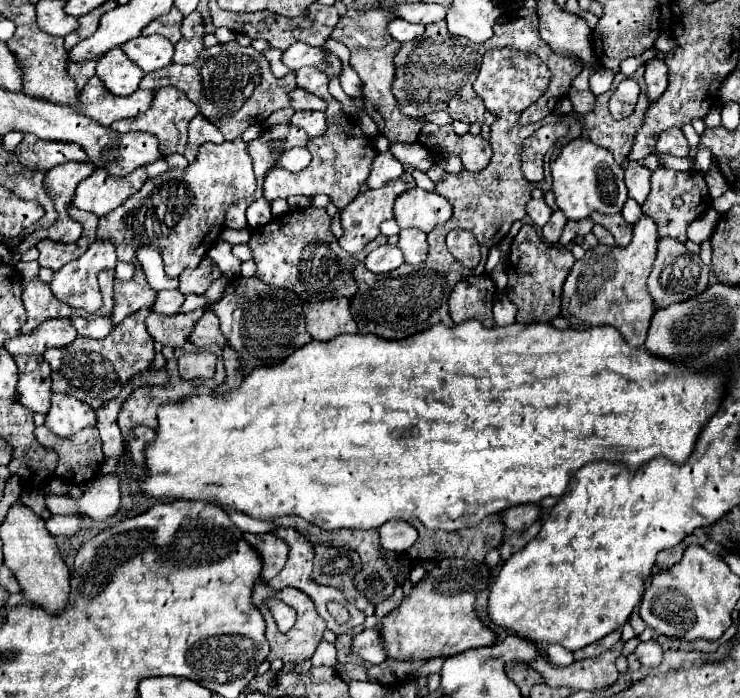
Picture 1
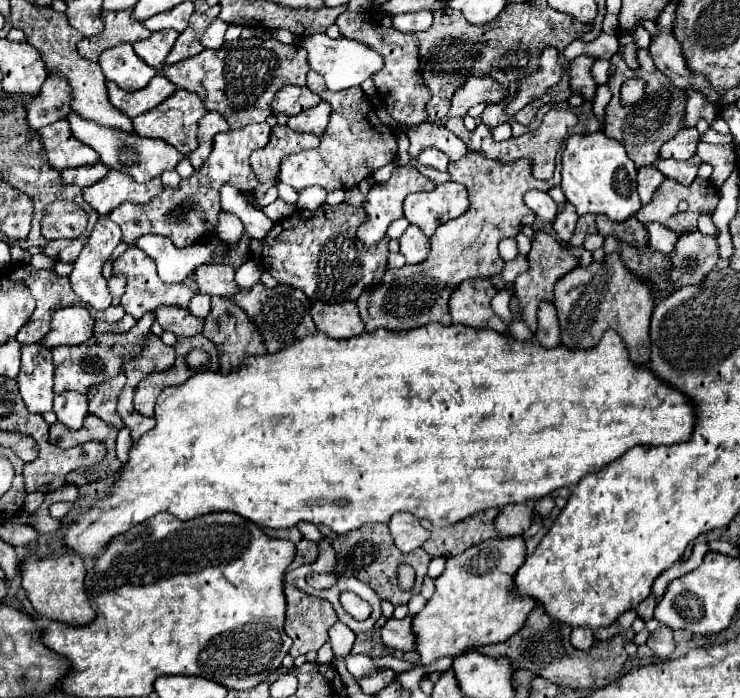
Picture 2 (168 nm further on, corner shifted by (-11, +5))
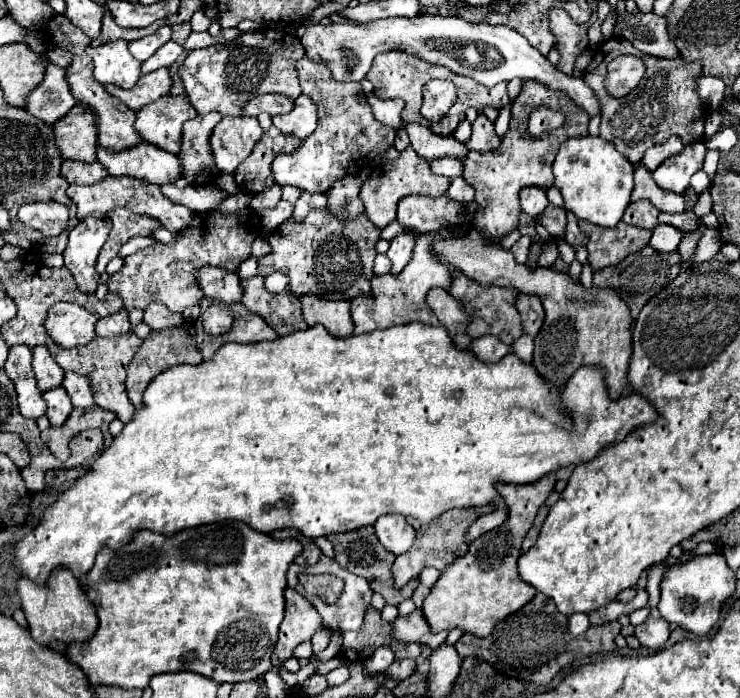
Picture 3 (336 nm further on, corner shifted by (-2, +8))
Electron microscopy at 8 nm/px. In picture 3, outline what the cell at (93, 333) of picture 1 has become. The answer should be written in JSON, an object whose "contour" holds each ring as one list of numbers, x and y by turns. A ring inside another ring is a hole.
{"contour":[[122,308,120,312,100,318,96,324,96,334,98,336,106,336,106,338,116,338,120,334,130,332,130,320,128,320,128,312]]}

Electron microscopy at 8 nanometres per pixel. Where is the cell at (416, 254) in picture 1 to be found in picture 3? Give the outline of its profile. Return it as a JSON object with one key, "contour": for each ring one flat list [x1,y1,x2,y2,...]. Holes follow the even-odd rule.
{"contour":[[398,234,390,242,388,258,392,260,392,274,402,272,402,268,408,264,408,260,412,256,412,248,414,248,414,236,412,234]]}

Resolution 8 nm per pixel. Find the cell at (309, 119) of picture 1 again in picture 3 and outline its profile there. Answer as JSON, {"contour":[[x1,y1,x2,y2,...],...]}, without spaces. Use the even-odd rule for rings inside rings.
{"contour":[[302,94,302,96,298,96,294,100,292,112,282,114,282,116,274,116,272,122,276,124,278,130,282,130,286,134,292,134,292,136,298,136,300,140,304,140,316,130,316,120,318,120,316,114,318,114,316,104,308,96]]}

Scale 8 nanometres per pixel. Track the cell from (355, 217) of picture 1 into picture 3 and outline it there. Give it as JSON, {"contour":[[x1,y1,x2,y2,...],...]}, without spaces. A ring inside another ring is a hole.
{"contour":[[410,146,400,152,400,158,396,162,388,162,382,164,380,168,376,168,370,178,364,182,362,190,360,190,360,198,364,202,366,208,366,216,368,220,378,228,386,228,394,218,396,218,396,204,410,194,426,194,426,196,442,196,446,194,450,186,450,178,446,176,438,176,434,172,430,172,430,164,426,160,422,160]]}

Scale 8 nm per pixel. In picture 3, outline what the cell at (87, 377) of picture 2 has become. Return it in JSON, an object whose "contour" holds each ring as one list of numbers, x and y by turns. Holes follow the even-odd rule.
{"contour":[[36,346,32,352,34,352,32,370,34,370,36,382,38,382,38,390,46,392,46,390,58,388,62,384,64,370,54,362,54,358,50,356,50,352,44,346]]}

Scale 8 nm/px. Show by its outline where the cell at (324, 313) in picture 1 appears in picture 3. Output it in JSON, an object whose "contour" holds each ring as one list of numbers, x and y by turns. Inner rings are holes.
{"contour":[[302,296,302,314,308,326,322,324,332,336,348,338,354,330,352,318,350,318,350,302,348,300,322,300,316,296]]}

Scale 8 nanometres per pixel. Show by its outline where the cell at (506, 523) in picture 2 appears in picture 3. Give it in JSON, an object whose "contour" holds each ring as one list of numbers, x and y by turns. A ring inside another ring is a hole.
{"contour":[[496,508,494,512,490,512,490,514,486,514,486,516,480,516,480,518,466,530,466,542,472,542,472,540,476,540,478,536,482,536,484,532,490,532,490,530,498,528,506,518,508,518,508,510,506,510,506,508]]}

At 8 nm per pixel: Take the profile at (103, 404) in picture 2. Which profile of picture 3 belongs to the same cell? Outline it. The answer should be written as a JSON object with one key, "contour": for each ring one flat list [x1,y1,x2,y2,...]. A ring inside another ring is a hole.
{"contour":[[64,372,64,380,62,380,62,388,68,392,72,404,78,408,90,408,94,406,94,396,90,390,90,382,88,378,74,374,74,372]]}

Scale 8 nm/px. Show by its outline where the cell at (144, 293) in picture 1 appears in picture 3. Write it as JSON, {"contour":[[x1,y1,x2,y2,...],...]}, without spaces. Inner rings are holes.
{"contour":[[252,208,240,212,194,212,194,224,176,234,172,244,154,244,126,258,120,272,112,274,108,288,120,294,124,306,134,306,144,310,150,302,162,302,172,312,182,314,184,308,196,306,204,292,196,282,196,274,202,266,218,266,226,270,236,270,240,262,250,258,250,246,260,234,260,216]]}

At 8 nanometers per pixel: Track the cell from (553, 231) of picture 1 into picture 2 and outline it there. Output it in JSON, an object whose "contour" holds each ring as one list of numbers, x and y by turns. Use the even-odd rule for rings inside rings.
{"contour":[[567,205,567,207,565,207,565,211,557,215,557,219,555,219,553,227,555,227,557,235,559,235,559,237,567,243,567,241,571,239,573,231,575,231,575,223,577,223,577,213,575,213,575,207]]}

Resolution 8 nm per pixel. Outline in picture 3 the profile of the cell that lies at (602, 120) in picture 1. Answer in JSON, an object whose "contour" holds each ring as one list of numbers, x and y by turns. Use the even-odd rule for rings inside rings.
{"contour":[[608,38,602,42,590,66,584,70,584,80,596,90,600,102,602,102,602,124,600,124,600,138,612,142,618,152,622,152,632,164,638,164,644,156,644,152,654,146,666,142,672,134,680,136,684,146,690,146,694,142,704,140,704,122,708,118,706,104,700,102,698,96,698,76,702,74,702,64,698,62,686,62,682,56,678,60,658,60,656,56,640,54,632,48,632,44,624,38],[620,54,636,54,646,64,646,76,640,82,640,86,626,98,612,98,604,90,604,78,606,78,606,66]]}

